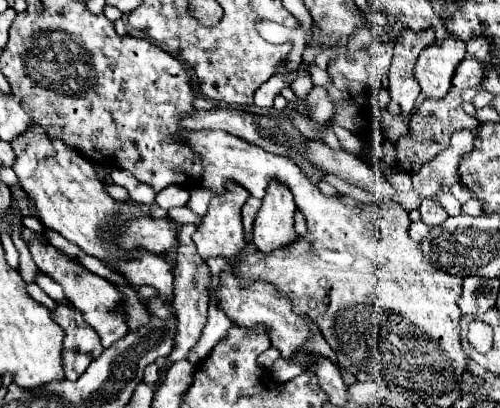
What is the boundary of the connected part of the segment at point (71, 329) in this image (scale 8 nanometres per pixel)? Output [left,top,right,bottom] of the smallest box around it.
[52,305,104,381]

